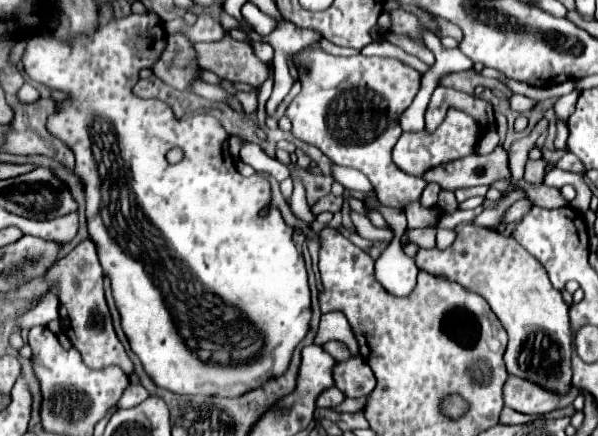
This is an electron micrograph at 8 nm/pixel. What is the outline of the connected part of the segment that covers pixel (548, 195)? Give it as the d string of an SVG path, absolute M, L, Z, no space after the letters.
M521 180L517 184L519 188L523 188L529 196L529 200L533 204L539 204L539 206L545 206L545 208L559 208L559 206L567 206L569 202L561 196L561 192L557 188L549 188L545 184L527 184L525 180Z

